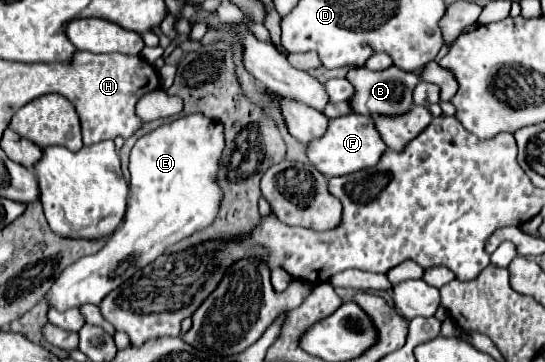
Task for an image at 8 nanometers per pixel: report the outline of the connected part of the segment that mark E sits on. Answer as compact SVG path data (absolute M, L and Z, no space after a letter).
M191 113L165 123L139 137L129 159L129 207L123 223L107 239L101 251L81 257L61 273L45 293L49 309L71 309L85 303L97 305L109 291L125 283L135 271L151 265L167 247L207 229L219 213L223 191L217 183L225 149L223 123Z

